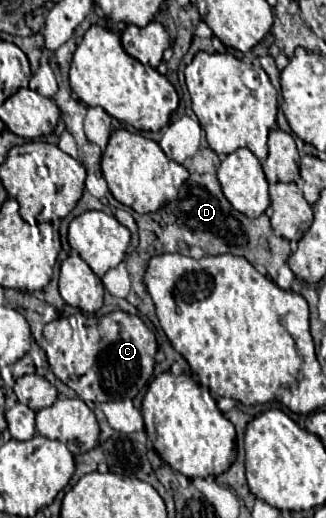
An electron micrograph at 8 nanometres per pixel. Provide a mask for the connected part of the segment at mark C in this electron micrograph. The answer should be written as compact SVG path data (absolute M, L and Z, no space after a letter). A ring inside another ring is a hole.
M113 311L101 317L59 317L43 327L43 337L47 341L45 351L51 371L83 401L107 403L135 399L153 375L157 341L153 331L137 315Z

